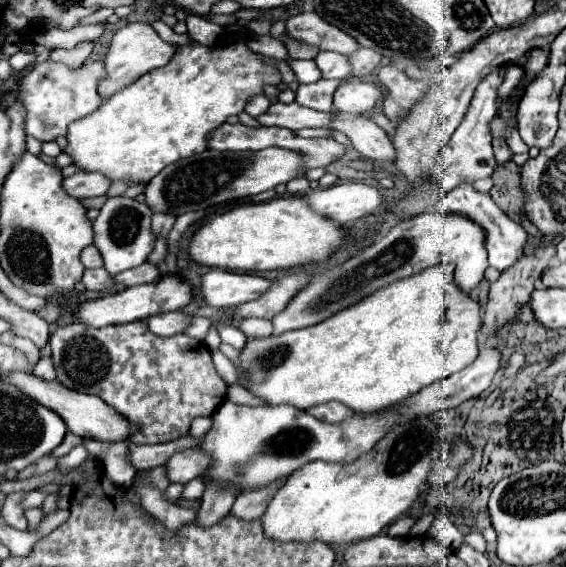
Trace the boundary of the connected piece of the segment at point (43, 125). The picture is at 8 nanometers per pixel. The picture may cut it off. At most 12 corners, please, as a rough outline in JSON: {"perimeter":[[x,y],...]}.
{"perimeter":[[103,60],[41,62],[23,80],[25,132],[41,142],[93,114]]}

